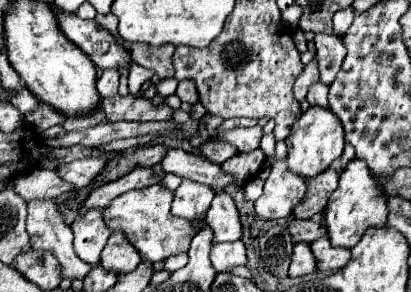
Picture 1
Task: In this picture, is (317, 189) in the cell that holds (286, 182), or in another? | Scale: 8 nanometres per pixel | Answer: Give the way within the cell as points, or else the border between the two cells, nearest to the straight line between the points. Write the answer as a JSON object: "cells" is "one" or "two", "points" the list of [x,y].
{"cells":"two","points":[[292,218],[292,209],[298,203],[302,202],[302,199],[304,199],[304,195],[306,194],[306,180]]}

